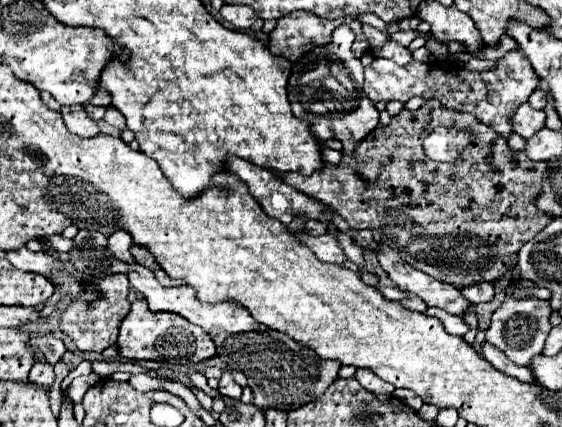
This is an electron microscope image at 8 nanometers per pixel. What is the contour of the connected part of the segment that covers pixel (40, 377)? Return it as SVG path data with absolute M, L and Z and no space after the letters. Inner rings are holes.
M36 362L30 370L30 376L28 376L32 382L36 384L42 384L42 386L50 386L54 382L54 368L48 364L48 362Z

